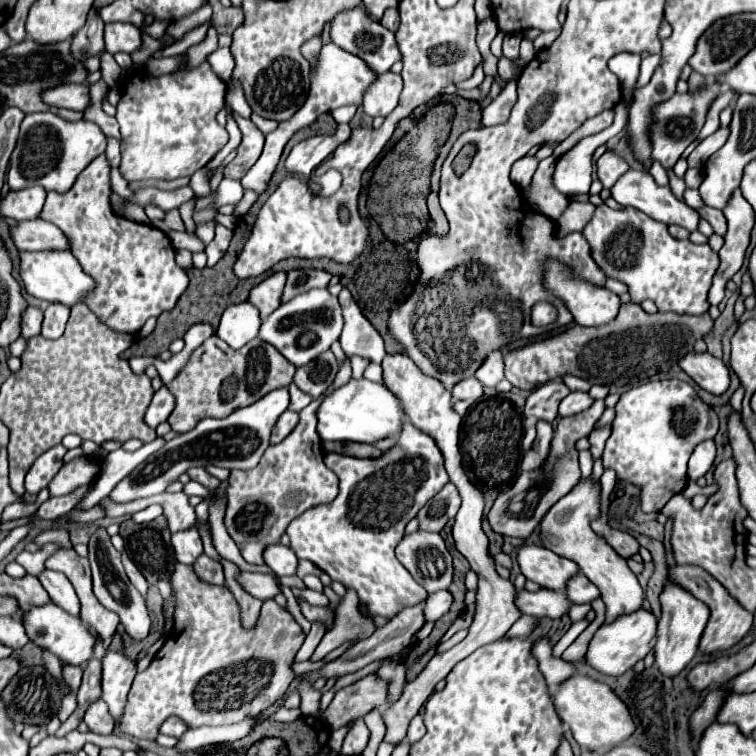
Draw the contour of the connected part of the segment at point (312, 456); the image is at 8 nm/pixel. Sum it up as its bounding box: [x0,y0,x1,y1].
[224,393,338,565]

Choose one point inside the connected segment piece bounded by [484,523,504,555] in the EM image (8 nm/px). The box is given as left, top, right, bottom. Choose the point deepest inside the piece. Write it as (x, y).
(495, 540)

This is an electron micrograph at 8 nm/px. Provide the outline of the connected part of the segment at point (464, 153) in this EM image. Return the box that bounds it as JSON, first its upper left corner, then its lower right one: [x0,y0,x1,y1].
[453,144,475,175]

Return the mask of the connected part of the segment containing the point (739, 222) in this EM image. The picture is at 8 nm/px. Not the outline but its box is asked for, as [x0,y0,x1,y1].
[708,189,754,305]

